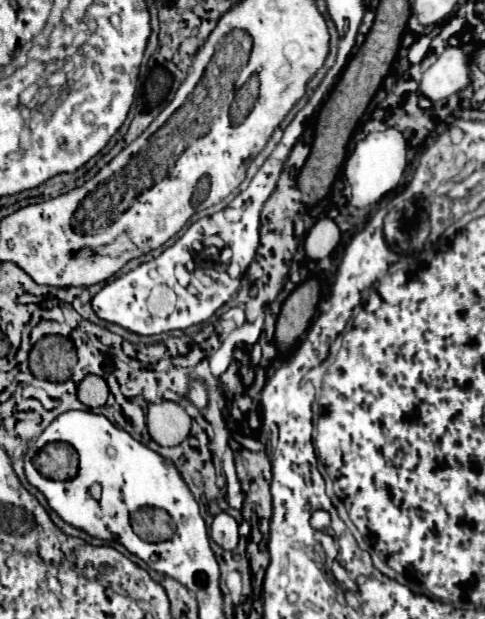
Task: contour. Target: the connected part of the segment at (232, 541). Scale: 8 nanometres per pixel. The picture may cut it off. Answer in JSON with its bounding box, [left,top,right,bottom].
[210,513,238,549]

